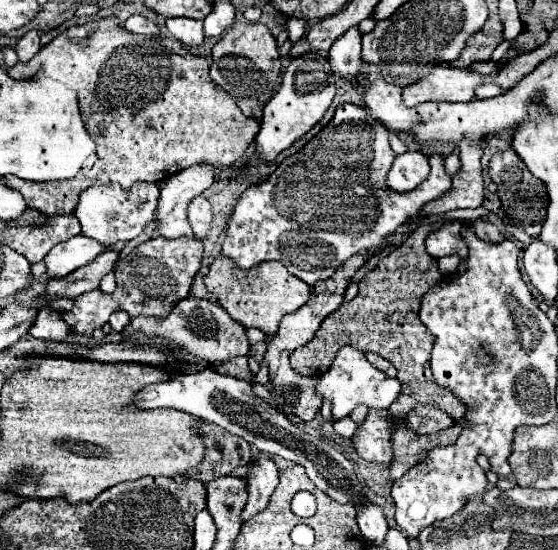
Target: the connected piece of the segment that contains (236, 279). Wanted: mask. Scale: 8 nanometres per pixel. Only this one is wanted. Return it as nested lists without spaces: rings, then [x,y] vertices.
[[[219,257],[211,265],[203,281],[207,291],[217,297],[221,307],[237,323],[241,323],[247,329],[255,327],[263,331],[267,337],[273,337],[277,333],[279,323],[287,313],[293,313],[299,307],[303,307],[313,295],[311,287],[307,287],[297,277],[293,277],[279,261],[265,261],[243,271],[243,269],[235,269],[235,265],[231,265],[231,261],[227,261],[225,257]]]

